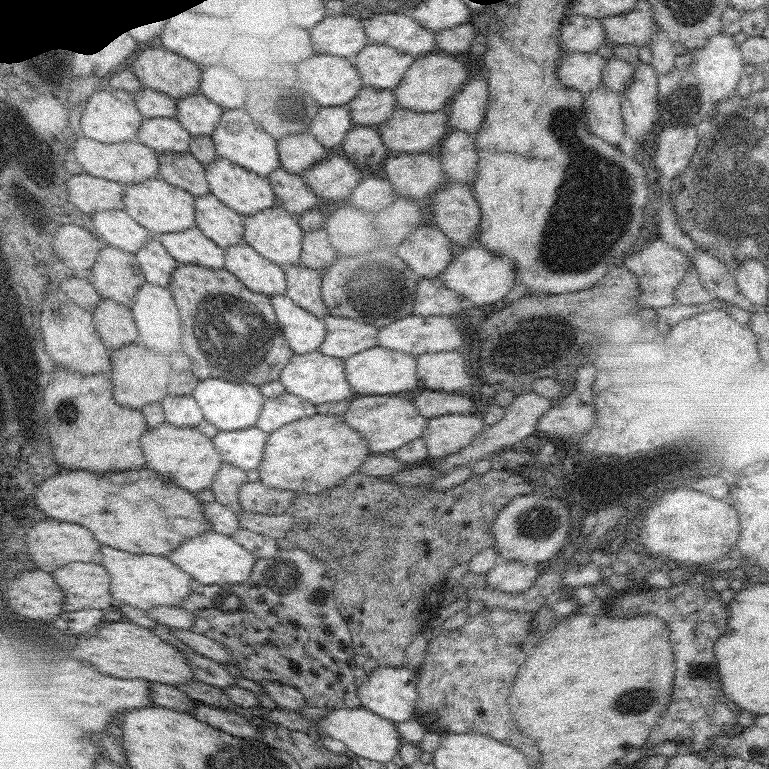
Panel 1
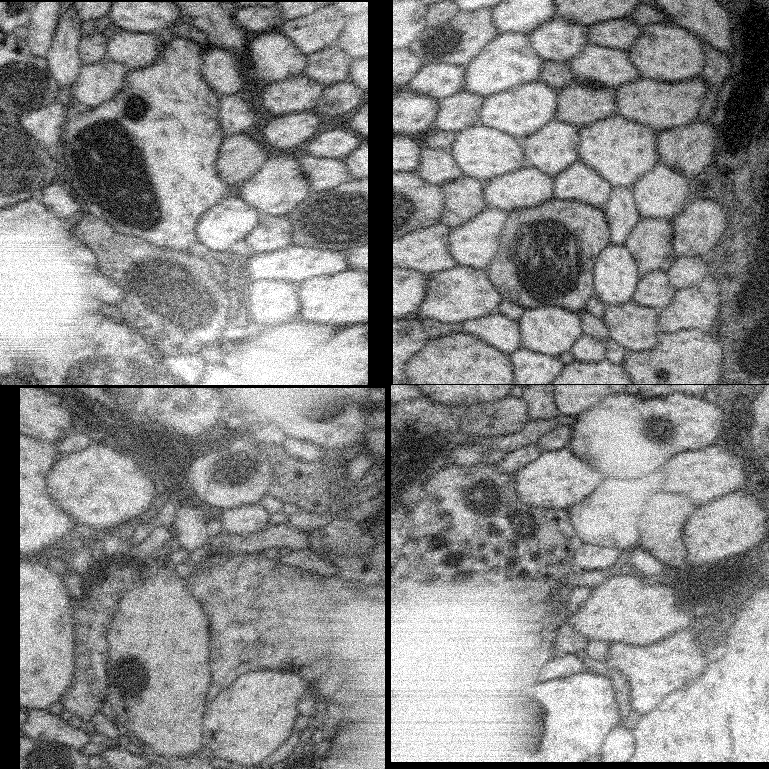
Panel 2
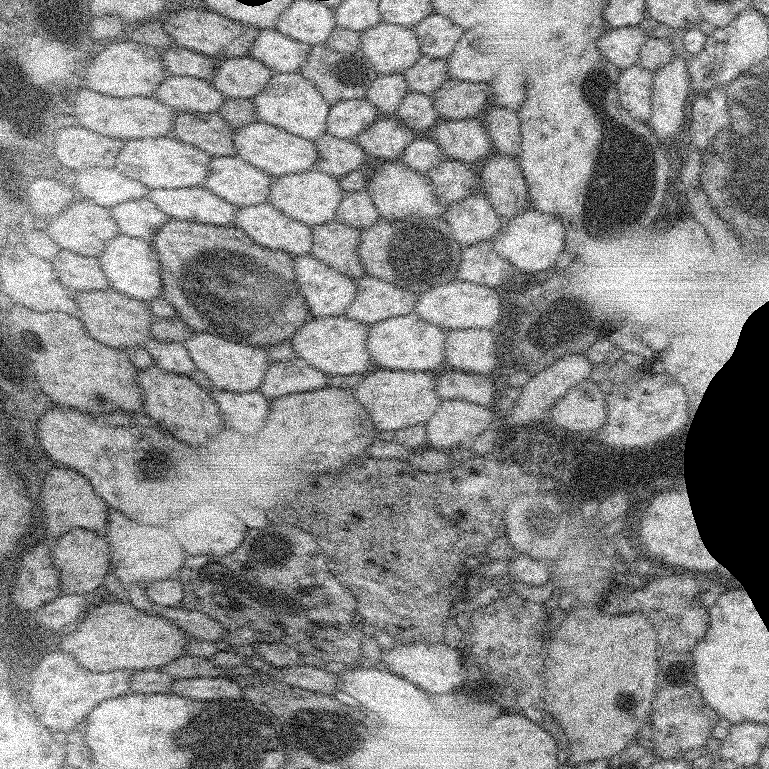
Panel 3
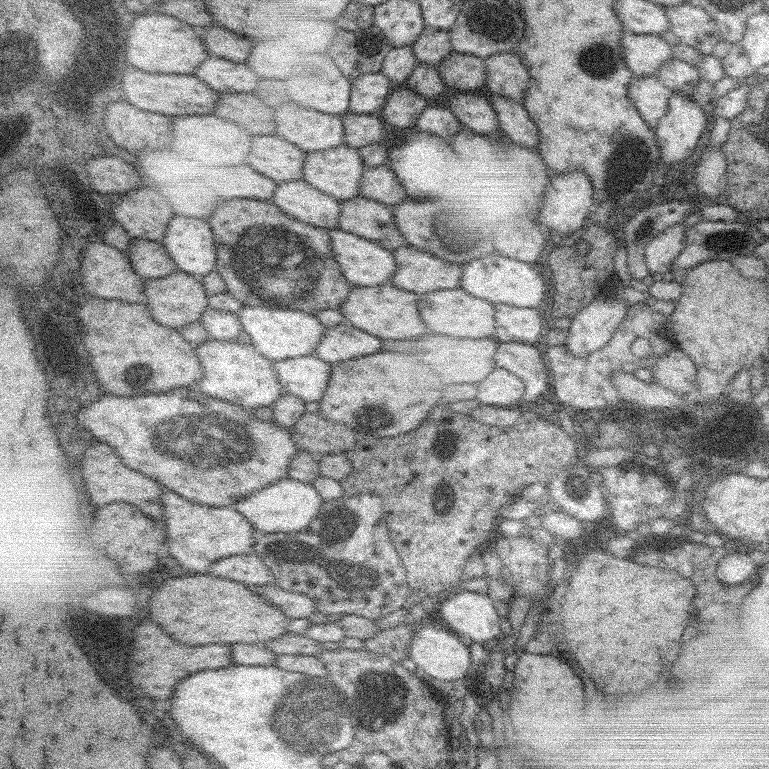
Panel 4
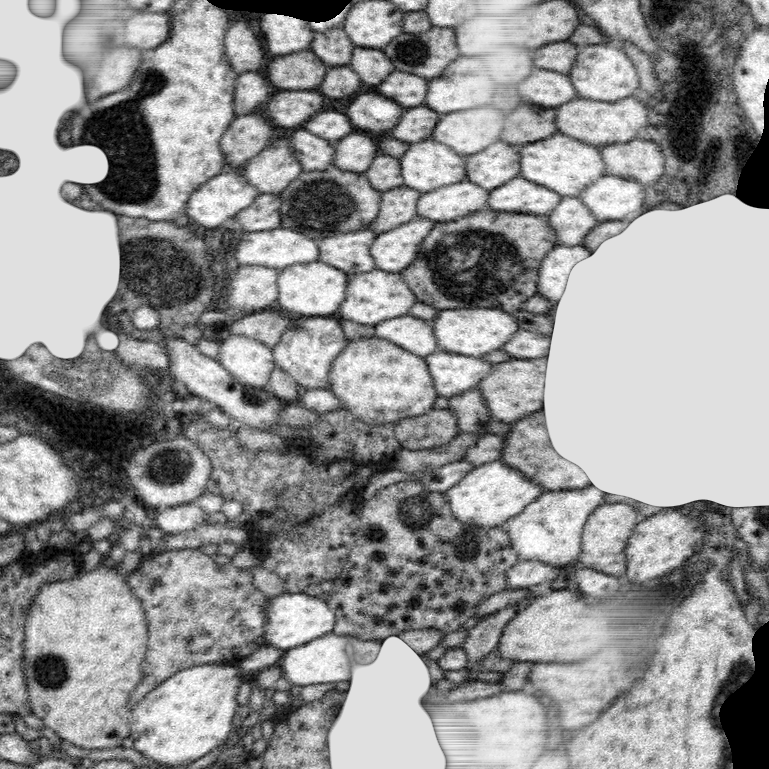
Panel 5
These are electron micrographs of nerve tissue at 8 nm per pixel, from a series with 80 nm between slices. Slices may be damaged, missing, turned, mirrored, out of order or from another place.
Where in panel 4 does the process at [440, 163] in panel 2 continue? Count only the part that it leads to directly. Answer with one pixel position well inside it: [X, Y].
[381, 184]

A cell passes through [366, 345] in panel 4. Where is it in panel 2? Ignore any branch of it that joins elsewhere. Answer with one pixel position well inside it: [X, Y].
[505, 335]

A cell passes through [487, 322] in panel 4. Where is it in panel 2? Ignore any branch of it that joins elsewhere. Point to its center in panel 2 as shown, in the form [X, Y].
[346, 298]

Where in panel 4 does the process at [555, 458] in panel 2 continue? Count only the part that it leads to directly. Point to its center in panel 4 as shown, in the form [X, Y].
[288, 507]

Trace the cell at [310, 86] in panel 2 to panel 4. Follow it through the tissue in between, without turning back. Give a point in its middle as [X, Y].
[468, 72]

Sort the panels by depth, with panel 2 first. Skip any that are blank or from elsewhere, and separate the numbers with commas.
2, 5, 1, 3, 4

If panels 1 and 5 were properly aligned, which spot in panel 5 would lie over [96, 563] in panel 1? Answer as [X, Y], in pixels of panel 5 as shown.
[596, 507]

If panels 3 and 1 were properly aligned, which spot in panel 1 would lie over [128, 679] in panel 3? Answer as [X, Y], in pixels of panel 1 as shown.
[161, 692]

